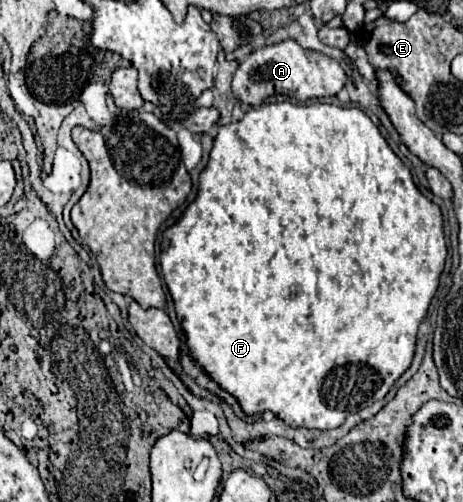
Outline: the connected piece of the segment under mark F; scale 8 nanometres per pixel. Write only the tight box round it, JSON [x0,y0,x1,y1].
[159,102,447,430]

